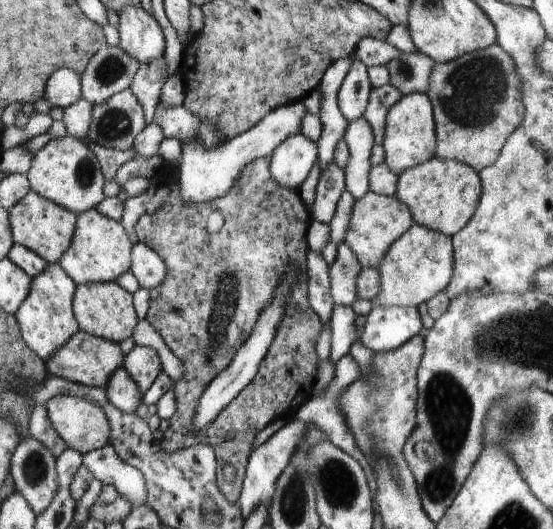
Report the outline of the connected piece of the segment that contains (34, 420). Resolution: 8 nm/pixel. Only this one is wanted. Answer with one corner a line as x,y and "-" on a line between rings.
36,403
32,414
29,416
29,434
39,440
57,459
66,449
66,443
54,430
50,422
45,405

